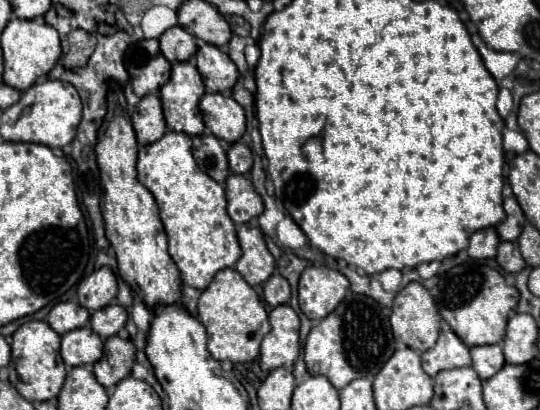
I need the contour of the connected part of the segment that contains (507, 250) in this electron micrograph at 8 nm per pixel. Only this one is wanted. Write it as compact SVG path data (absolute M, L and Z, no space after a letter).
M502 241L498 245L498 255L496 255L496 261L498 265L508 271L508 273L518 273L524 269L524 259L520 255L520 249L516 243L508 243L508 241Z

